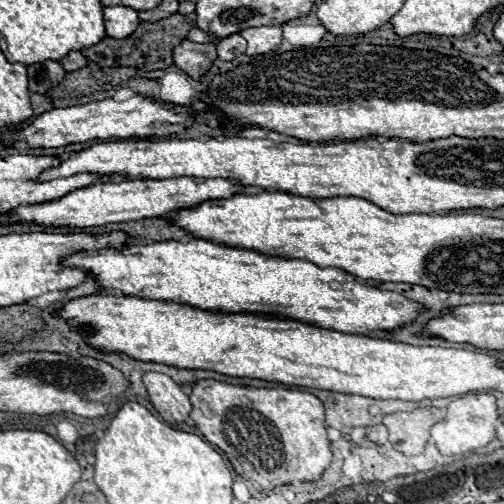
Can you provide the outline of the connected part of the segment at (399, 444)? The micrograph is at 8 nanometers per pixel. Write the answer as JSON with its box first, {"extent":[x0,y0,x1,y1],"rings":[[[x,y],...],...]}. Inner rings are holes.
{"extent":[383,406,443,454],"rings":[[[433,406],[415,408],[411,412],[395,412],[383,418],[383,424],[389,430],[389,442],[395,450],[403,454],[423,452],[431,426],[441,420],[443,412]]]}

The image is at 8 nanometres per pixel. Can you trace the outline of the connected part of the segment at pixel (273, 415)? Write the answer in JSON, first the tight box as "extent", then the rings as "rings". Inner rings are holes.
{"extent":[189,380,331,490],"rings":[[[199,380],[189,390],[189,400],[193,404],[191,420],[197,430],[233,464],[235,472],[249,480],[259,490],[271,490],[279,484],[291,484],[297,480],[319,480],[321,472],[331,462],[329,438],[325,430],[325,408],[323,402],[311,392],[291,390],[283,386],[273,388],[251,388],[251,386],[235,386],[217,380]]]}

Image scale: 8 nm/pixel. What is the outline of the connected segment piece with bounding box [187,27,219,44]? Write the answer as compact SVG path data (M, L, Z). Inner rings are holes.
M195 27L191 32L189 32L187 36L188 40L191 40L196 43L213 43L217 44L219 40L217 40L217 36L213 36L211 34L208 34L206 32L203 32L199 28Z

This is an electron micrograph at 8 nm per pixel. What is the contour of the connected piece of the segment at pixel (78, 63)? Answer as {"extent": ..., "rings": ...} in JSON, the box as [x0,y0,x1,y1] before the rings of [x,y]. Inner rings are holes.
{"extent":[61,52,87,72],"rings":[[[69,52],[69,54],[61,60],[61,64],[63,64],[63,68],[65,68],[67,72],[73,72],[73,70],[79,70],[79,68],[87,66],[87,58],[85,58],[81,52]]]}

